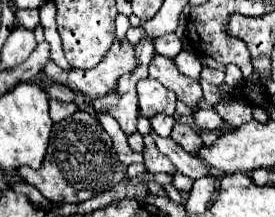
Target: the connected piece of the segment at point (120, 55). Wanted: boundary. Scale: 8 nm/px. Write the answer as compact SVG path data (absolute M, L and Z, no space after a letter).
M116 39L108 49L108 55L104 55L100 65L96 65L94 69L66 71L66 69L60 69L54 61L48 61L42 73L54 83L68 85L70 89L80 91L90 99L100 99L116 87L116 81L120 75L132 71L134 67L136 67L134 45L130 45L126 39Z

